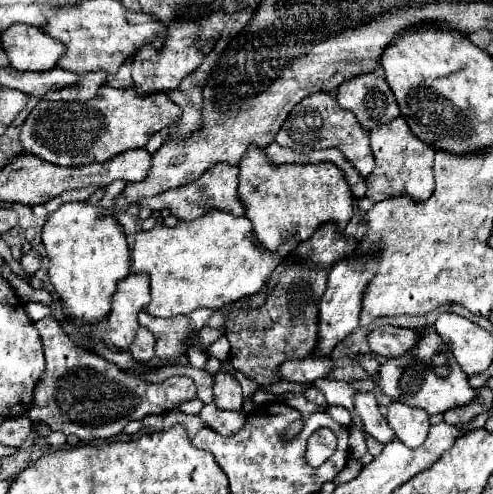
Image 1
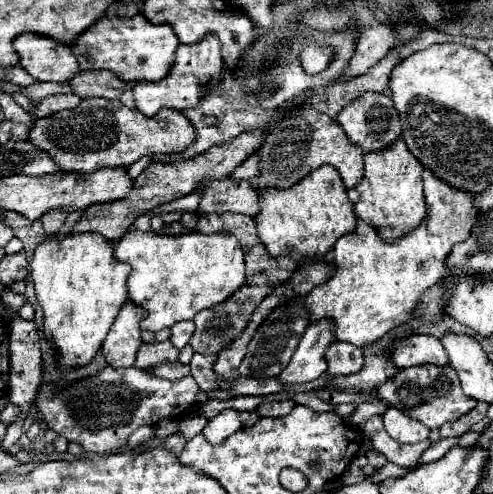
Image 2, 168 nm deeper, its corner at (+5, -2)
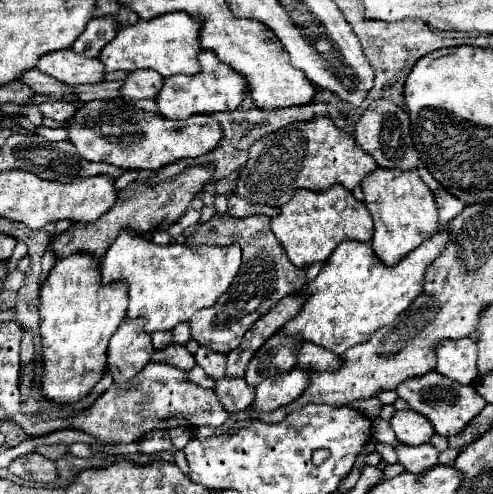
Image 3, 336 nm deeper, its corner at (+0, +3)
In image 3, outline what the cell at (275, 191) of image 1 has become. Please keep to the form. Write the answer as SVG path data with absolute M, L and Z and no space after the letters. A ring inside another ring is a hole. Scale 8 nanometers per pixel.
M339 183L323 193L307 189L297 191L291 201L281 207L281 213L271 219L271 229L287 251L291 263L299 269L307 269L317 261L325 263L341 241L353 239L367 243L373 239L373 221L367 207Z

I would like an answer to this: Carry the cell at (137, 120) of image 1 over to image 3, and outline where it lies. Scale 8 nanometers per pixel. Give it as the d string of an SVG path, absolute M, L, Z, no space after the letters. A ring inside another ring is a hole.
M127 99L85 103L79 119L67 127L69 141L87 161L105 161L123 169L157 171L187 157L201 157L223 141L223 129L211 115L195 115L185 121L169 121L157 113L147 113Z

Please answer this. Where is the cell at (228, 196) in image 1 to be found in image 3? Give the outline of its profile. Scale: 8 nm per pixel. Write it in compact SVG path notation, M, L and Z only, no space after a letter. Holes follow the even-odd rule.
M233 193L227 195L229 199L229 215L241 219L241 217L249 217L249 215L267 215L267 217L275 217L279 213L279 209L273 209L269 205L251 205L239 197L235 197Z

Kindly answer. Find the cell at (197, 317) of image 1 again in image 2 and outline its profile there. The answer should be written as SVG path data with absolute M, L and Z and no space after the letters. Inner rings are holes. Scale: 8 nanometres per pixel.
M182 320L182 322L172 326L170 340L178 350L182 350L188 344L188 340L192 338L192 334L194 334L194 322L192 320Z

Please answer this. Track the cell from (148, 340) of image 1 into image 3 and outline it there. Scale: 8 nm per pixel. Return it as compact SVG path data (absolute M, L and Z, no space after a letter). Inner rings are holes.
M171 343L163 351L155 351L153 361L167 363L167 365L173 365L173 367L183 369L183 371L189 371L195 367L195 357L185 349L185 345L175 345L175 343Z

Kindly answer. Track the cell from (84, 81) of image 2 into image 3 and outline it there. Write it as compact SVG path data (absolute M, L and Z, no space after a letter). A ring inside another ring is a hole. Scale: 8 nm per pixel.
M133 71L125 79L125 87L121 89L121 97L127 99L155 99L161 91L163 77L153 71Z

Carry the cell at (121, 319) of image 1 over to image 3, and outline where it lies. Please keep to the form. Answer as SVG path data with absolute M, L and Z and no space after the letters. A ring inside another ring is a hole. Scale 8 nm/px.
M145 319L123 321L109 341L107 369L115 383L129 381L151 361L153 343L151 335L143 331L143 325Z

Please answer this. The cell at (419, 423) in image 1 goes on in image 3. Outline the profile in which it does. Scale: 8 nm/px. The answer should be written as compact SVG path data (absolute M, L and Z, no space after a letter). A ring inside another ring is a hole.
M397 411L393 419L389 421L397 439L405 445L421 445L429 443L431 435L435 433L431 421L427 417L421 417L417 411Z

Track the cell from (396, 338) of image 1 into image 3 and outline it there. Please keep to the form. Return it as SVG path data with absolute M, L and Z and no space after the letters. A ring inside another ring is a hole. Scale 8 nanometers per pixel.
M471 337L459 341L443 341L437 349L437 373L461 385L477 381L477 343Z

